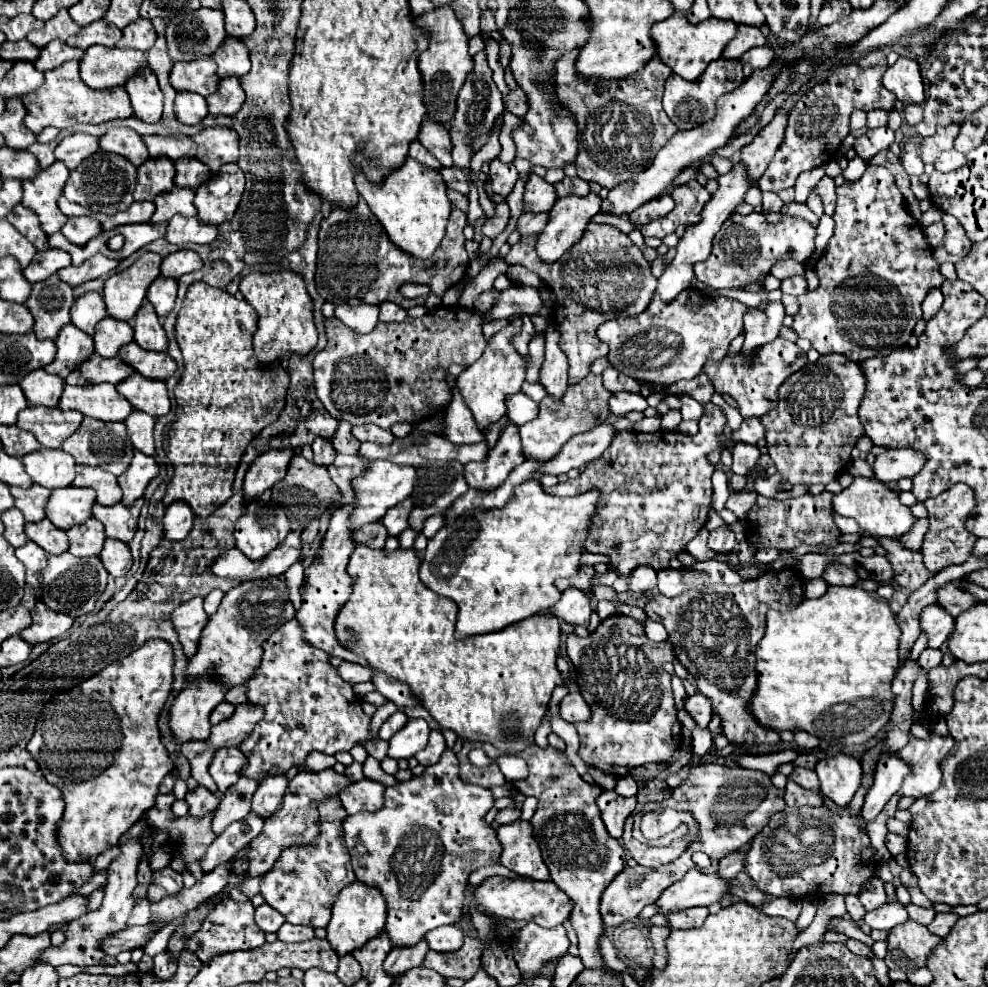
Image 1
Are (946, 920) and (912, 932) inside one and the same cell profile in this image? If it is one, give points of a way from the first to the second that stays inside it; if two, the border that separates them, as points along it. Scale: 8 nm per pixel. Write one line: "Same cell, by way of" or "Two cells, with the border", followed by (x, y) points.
Two cells, with the border (927, 926), (931, 933), (934, 933), (935, 935), (938, 935), (942, 938)

